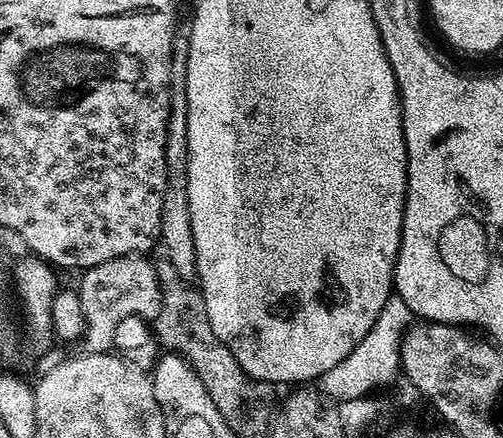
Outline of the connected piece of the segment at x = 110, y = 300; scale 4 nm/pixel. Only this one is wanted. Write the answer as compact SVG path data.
M146 255L122 256L109 262L86 269L77 283L81 298L81 314L85 316L85 328L81 344L87 352L111 352L113 334L117 322L130 316L140 316L148 322L155 322L162 308L162 290L159 288L155 264Z

